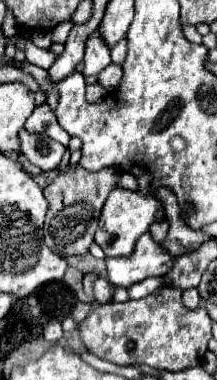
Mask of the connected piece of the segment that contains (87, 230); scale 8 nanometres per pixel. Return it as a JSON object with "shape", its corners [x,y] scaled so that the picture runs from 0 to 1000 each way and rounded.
{"shape":[[[336,434],[318,450],[272,455],[207,497],[198,513],[226,529],[226,555],[207,571],[207,645],[281,676],[373,671],[410,661],[429,618],[456,587],[456,566],[493,513],[539,492],[567,450],[548,439],[475,439],[447,455],[392,450],[373,434]]]}

